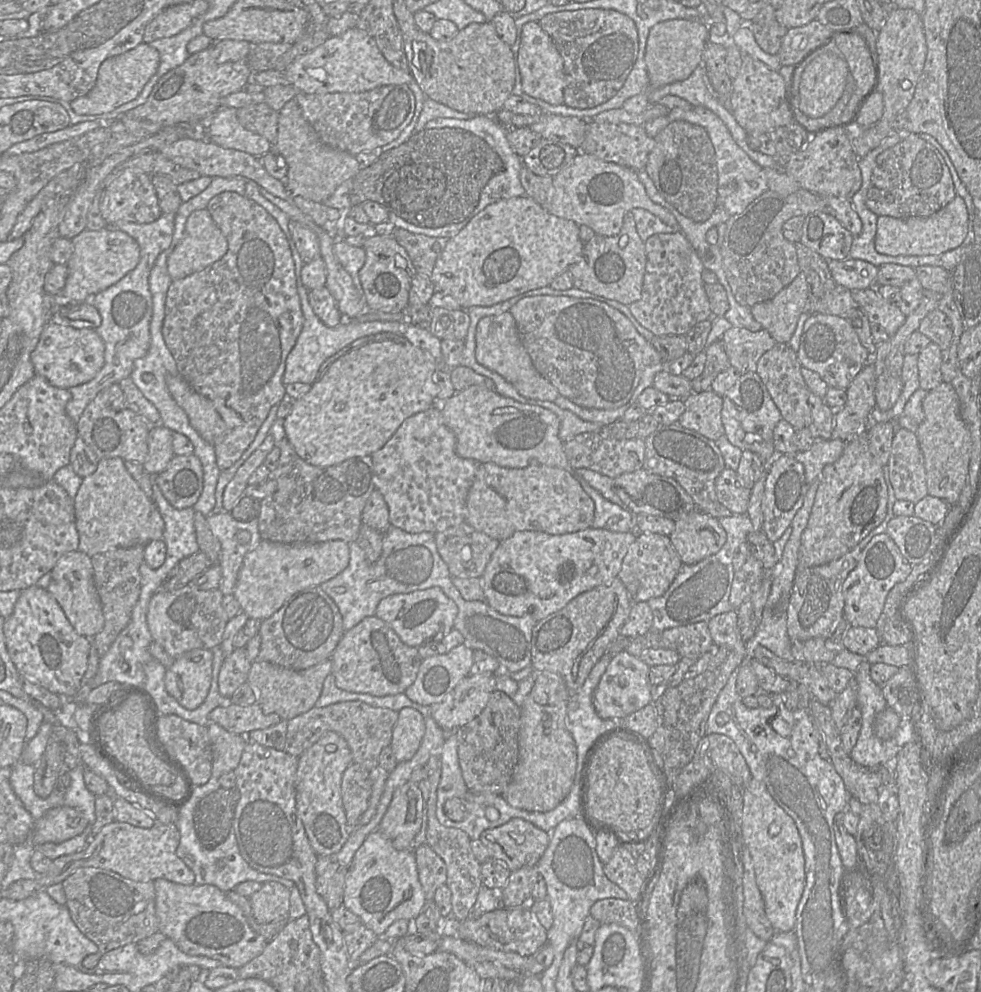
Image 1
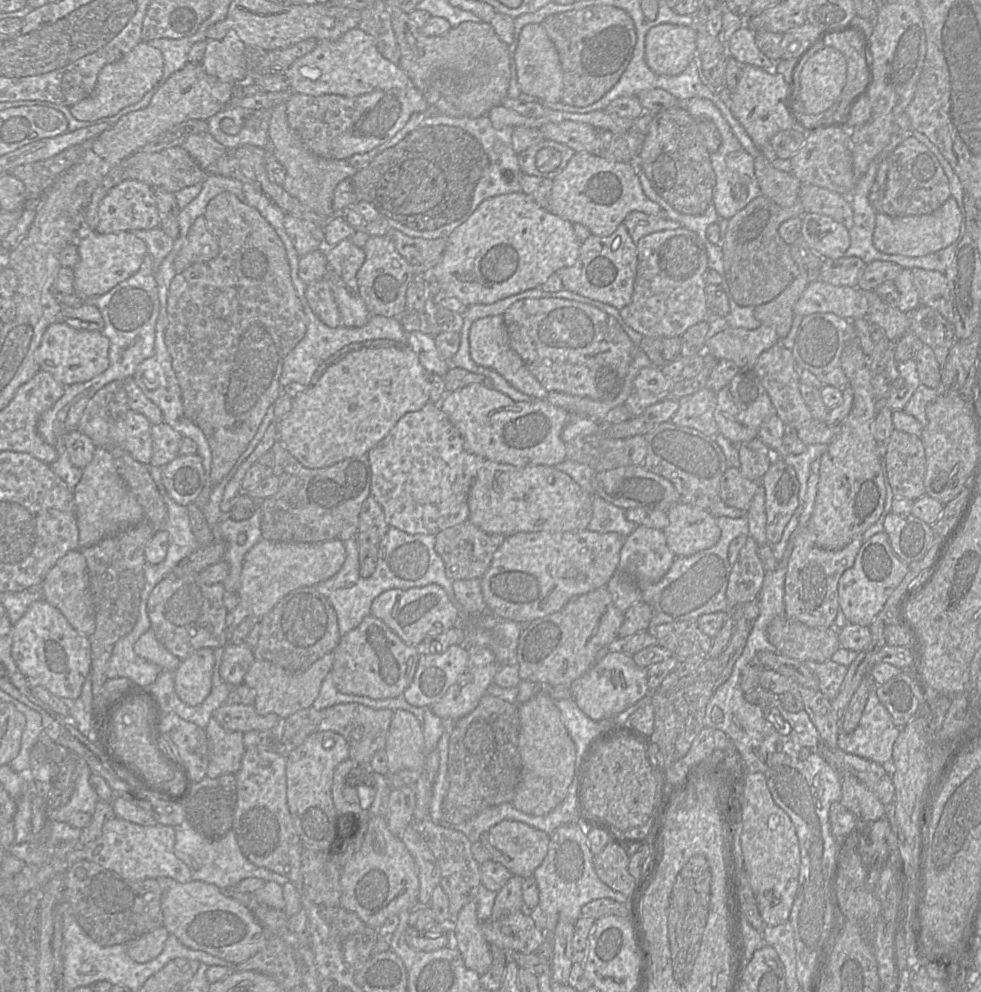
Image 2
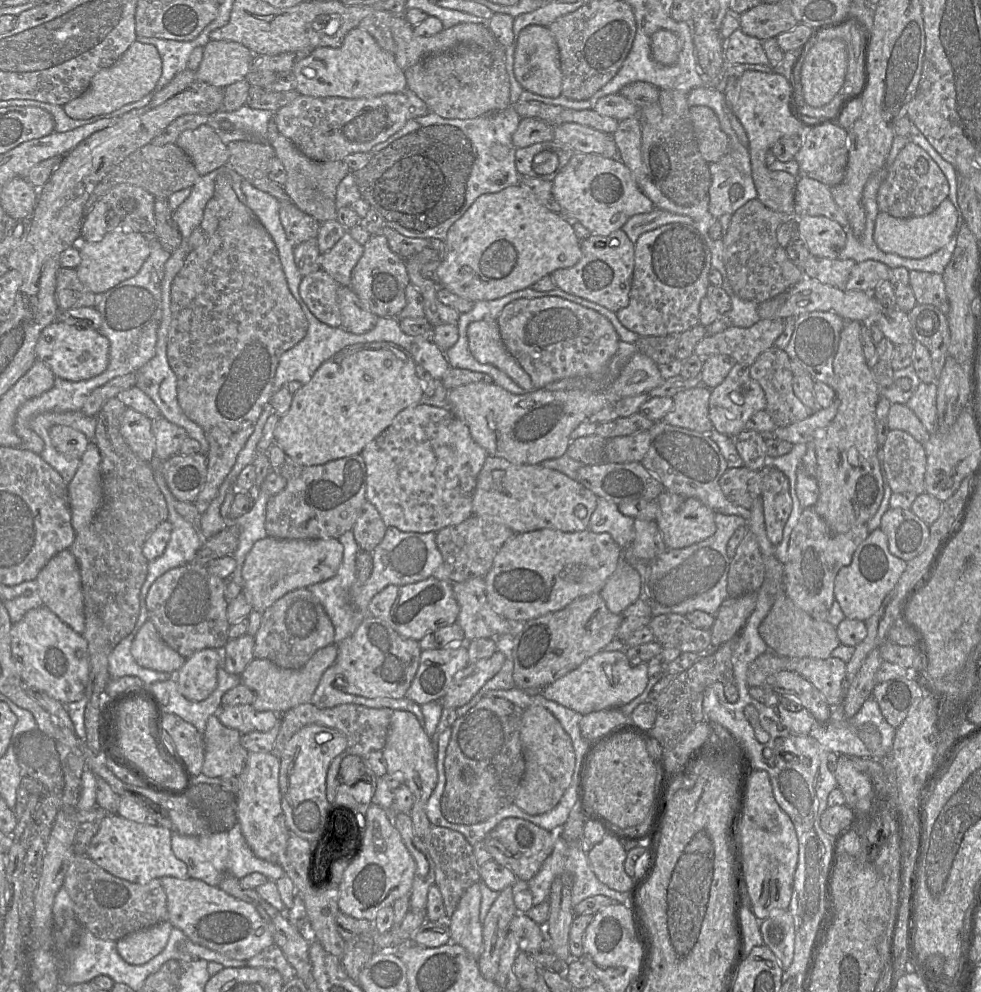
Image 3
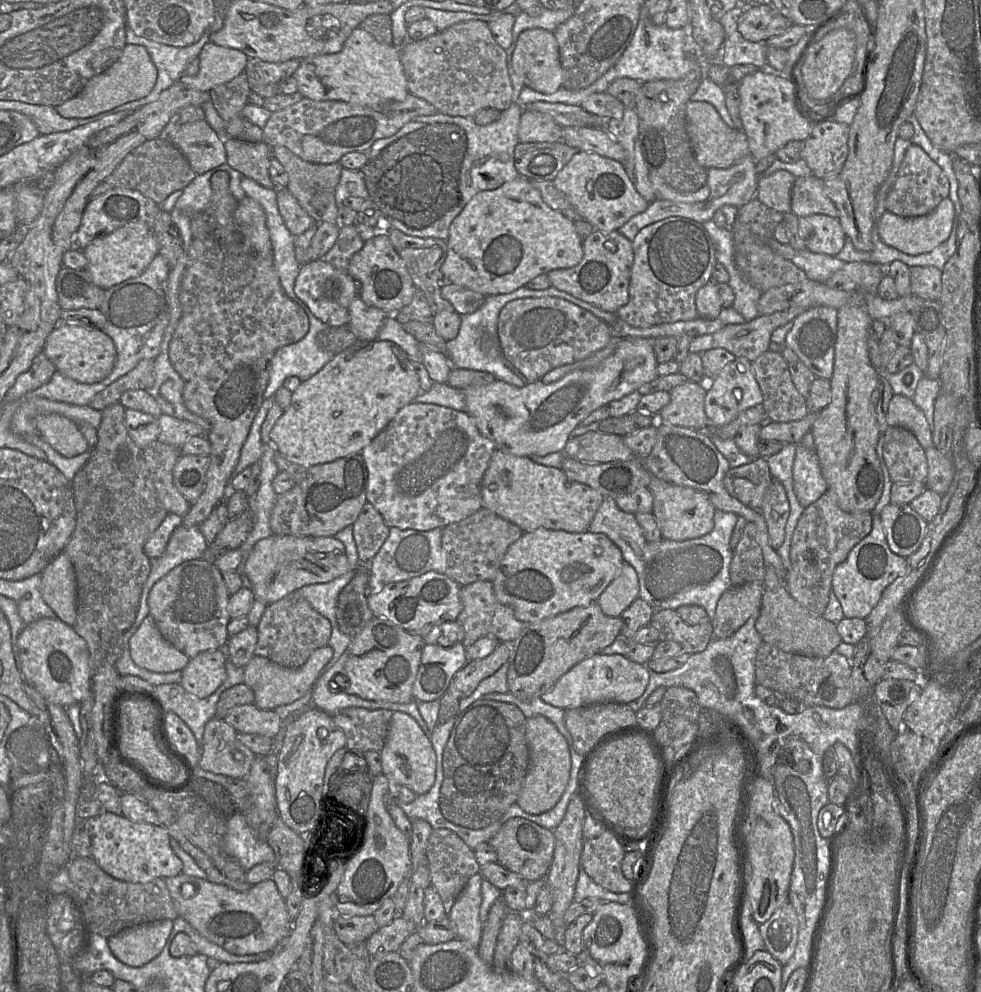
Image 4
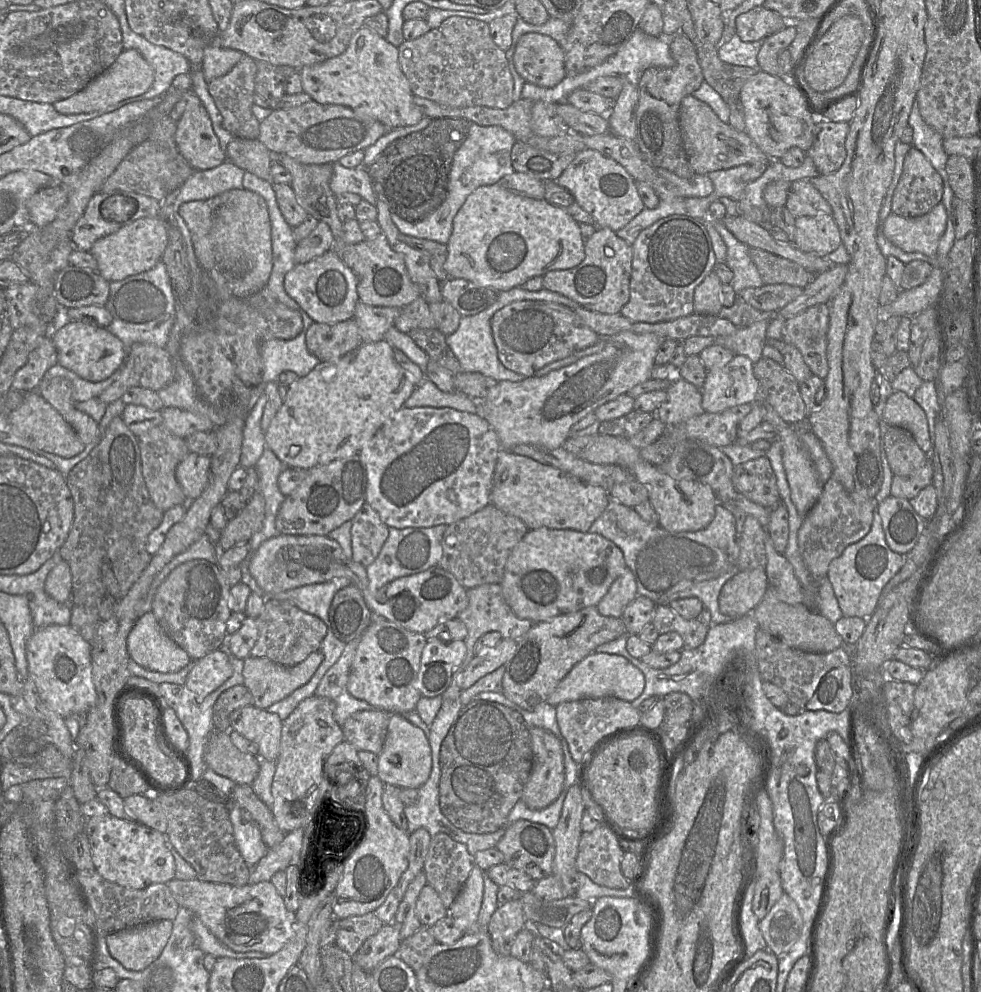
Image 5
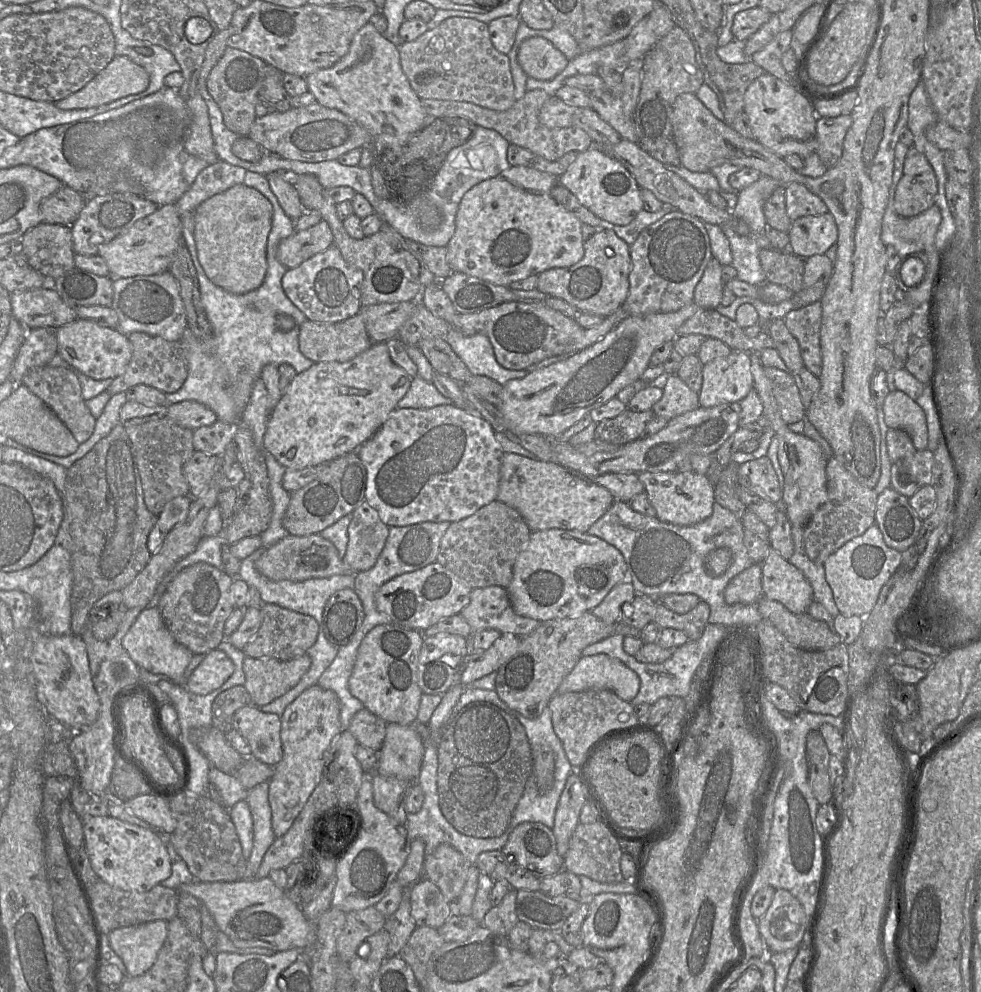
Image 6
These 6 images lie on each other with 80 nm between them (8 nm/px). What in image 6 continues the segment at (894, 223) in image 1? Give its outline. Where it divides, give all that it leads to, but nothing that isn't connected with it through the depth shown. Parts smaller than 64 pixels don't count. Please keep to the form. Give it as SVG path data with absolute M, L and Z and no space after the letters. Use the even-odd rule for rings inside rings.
M933 205L923 214L903 219L897 225L897 233L907 241L934 246L935 234L941 223L942 216L938 206Z

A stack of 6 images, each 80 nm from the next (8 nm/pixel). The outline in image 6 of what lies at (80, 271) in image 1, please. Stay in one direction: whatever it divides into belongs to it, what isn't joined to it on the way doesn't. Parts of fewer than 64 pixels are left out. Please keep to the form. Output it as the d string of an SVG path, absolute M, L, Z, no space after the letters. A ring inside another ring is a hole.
M174 204L158 206L150 215L137 220L125 233L103 244L98 250L107 263L111 278L155 275L169 271L177 249L182 245L182 222Z

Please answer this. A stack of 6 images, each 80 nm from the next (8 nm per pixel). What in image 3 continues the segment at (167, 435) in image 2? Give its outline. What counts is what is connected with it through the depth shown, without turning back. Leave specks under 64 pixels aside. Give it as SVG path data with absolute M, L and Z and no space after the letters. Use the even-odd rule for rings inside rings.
M163 417L152 422L152 432L155 437L155 456L163 461L175 454L188 437L186 430Z

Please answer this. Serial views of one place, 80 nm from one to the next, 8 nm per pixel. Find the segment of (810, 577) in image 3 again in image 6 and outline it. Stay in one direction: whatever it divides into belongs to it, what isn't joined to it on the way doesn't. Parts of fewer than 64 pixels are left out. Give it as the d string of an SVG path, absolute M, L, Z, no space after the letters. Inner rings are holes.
M832 455L827 460L827 500L811 516L804 527L803 544L809 559L823 564L825 560L851 539L862 535L875 523L877 494L874 488L860 484Z

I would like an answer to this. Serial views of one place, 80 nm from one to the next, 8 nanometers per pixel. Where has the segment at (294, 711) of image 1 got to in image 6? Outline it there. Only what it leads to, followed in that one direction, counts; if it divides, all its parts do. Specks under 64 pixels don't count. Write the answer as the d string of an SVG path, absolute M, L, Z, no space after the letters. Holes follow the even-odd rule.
M305 654L288 661L275 658L252 658L243 661L244 687L257 707L269 704L298 684L311 666Z

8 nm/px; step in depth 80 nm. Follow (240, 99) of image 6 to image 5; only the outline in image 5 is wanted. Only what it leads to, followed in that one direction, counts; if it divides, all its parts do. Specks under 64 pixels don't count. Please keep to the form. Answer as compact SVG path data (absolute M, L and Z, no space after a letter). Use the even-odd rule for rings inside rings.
M244 55L241 60L224 76L208 82L208 91L223 118L224 128L235 138L258 139L260 121L251 110L255 94L257 61Z

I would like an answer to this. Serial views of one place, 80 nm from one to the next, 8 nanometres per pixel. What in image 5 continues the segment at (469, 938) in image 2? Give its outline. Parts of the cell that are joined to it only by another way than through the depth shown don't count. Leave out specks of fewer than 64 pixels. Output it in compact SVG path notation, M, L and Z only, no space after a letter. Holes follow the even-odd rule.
M475 865L459 894L456 896L455 900L449 907L448 915L452 916L457 921L460 921L460 928L465 933L475 933L481 929L486 929L481 928L478 924L478 915L482 904L484 889L483 873L486 872L482 871L478 866Z

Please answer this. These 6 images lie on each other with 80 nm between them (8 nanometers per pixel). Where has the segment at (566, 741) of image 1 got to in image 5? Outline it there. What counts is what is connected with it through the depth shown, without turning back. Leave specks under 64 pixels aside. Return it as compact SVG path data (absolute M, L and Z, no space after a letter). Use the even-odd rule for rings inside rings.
M530 727L533 767L520 799L533 810L551 805L565 780L564 754L558 738L549 730Z

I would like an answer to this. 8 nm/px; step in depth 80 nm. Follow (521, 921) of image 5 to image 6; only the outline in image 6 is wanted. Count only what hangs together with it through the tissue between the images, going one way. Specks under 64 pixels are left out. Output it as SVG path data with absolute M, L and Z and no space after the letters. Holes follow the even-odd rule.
M511 888L500 904L492 907L484 916L481 925L500 936L508 936L519 921L516 914L516 889Z

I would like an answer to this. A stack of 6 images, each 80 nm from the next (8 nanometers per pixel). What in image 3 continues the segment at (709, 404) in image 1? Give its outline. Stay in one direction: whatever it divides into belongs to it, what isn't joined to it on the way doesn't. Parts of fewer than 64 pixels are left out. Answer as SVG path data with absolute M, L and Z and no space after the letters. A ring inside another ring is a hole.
M700 385L673 396L674 406L663 421L701 433L709 433L714 427L709 418L710 388Z

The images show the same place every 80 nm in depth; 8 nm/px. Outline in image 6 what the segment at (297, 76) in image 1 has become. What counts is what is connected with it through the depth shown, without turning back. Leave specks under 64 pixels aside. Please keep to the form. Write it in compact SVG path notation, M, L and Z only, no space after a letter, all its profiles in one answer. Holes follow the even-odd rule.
M371 22L356 32L346 55L305 80L316 102L342 112L370 133L375 154L384 147L401 147L407 143L422 129L428 115L402 70L398 47L384 38Z

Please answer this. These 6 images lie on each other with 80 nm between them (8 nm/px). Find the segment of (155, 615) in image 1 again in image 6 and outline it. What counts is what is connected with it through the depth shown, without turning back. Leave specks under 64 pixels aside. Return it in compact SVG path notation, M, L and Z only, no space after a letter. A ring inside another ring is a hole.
M205 562L183 569L167 586L158 608L174 639L193 654L207 654L226 639L224 625L235 605L231 595L234 577Z

